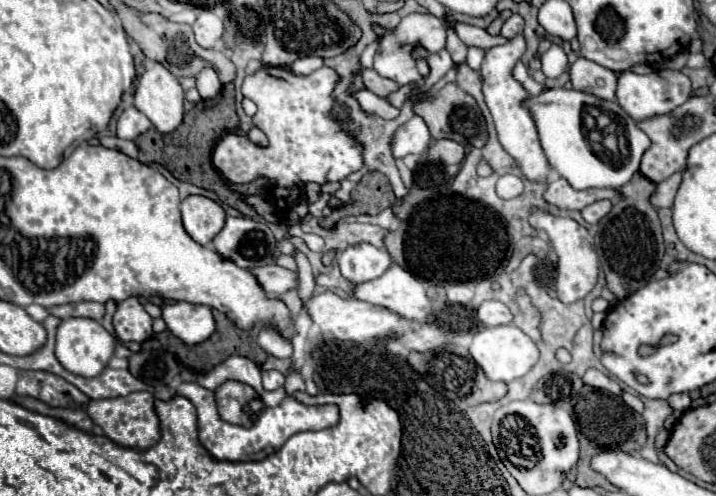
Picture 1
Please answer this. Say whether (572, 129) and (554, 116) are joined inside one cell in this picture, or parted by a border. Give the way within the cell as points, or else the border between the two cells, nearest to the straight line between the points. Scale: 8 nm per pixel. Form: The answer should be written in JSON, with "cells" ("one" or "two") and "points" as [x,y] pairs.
{"cells":"one","points":[[566,118]]}

